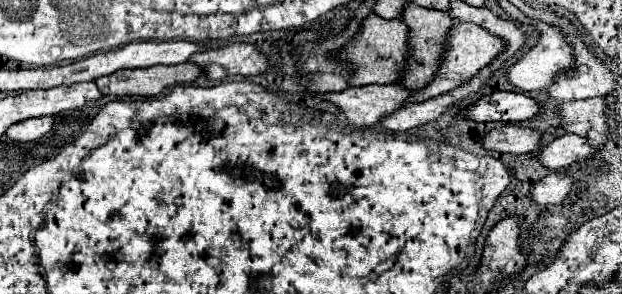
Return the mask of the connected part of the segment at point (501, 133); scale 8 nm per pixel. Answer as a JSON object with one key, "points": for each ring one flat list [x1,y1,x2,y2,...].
{"points":[[503,124,483,136,483,148,509,154,529,154,535,152,539,138,541,134,531,128,523,128,519,124]]}

